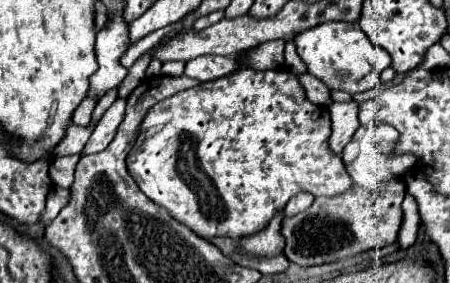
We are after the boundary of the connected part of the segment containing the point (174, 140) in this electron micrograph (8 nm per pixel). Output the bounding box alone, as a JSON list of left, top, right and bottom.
[128,69,352,239]

